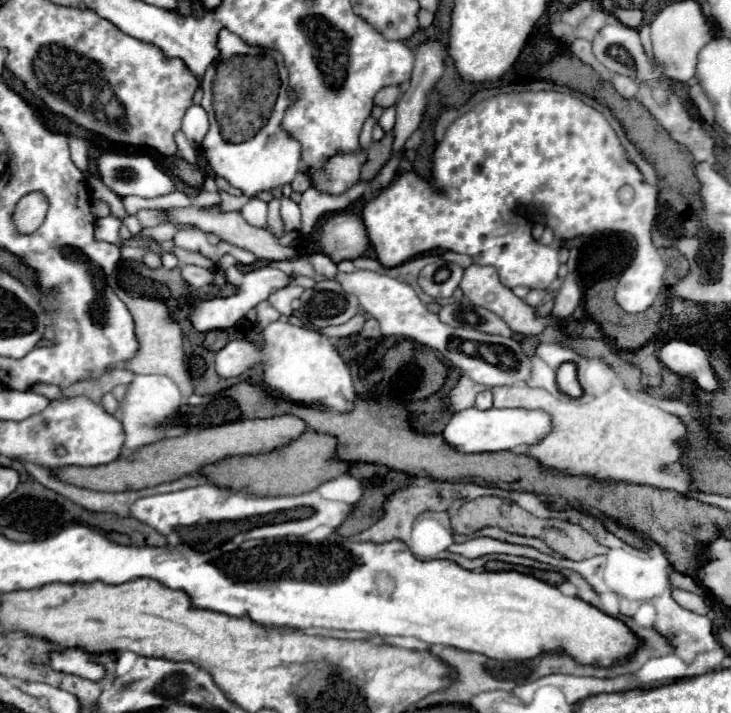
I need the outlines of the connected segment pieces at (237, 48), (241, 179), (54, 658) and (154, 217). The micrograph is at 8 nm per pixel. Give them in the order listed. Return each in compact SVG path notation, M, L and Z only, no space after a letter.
M220 30L217 48L220 51L220 59L230 59L230 56L236 56L236 54L252 54L254 50L242 38L238 38L228 30Z
M212 64L209 66L200 82L202 90L204 90L204 96L200 106L208 112L210 116L210 130L204 138L204 152L206 152L206 158L208 158L208 164L212 166L214 174L220 176L220 178L226 178L232 186L240 188L246 196L254 196L256 192L262 192L262 190L272 190L272 188L280 188L284 184L290 184L296 176L296 172L300 170L300 142L296 142L284 128L282 128L282 116L284 112L292 106L294 102L294 96L288 94L288 78L286 78L286 72L284 72L284 66L280 66L282 70L282 92L278 96L278 102L272 110L272 116L268 120L268 124L252 138L252 140L246 140L242 144L228 144L222 136L220 136L220 130L218 130L218 124L216 124L216 118L214 118L214 110L212 110L212 80L216 76L216 66Z
M68 648L64 652L54 652L50 654L50 666L58 672L68 672L68 674L78 674L82 678L98 682L104 676L104 666L94 664L92 654L80 650L80 648Z
M140 210L140 212L138 212L138 220L140 220L140 226L148 228L148 226L156 226L156 224L162 224L162 222L166 222L166 216L164 216L162 212Z

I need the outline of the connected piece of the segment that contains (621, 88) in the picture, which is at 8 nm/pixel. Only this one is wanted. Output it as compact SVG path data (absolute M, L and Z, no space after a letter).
M616 76L616 78L614 78L614 86L616 86L618 92L622 92L622 96L626 96L626 98L632 98L632 96L636 94L636 82L632 82L630 78Z

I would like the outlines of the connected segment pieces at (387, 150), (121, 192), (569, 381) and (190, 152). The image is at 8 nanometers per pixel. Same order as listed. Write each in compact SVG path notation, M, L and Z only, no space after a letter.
M388 132L388 134L384 134L382 140L370 144L368 162L362 168L362 180L372 180L382 170L384 162L388 162L388 158L392 154L392 142L394 142L394 134Z
M104 152L104 154L98 158L96 164L98 164L100 180L102 180L112 192L116 192L120 198L124 198L124 196L156 198L156 196L164 196L164 194L176 192L176 186L174 186L170 174L166 174L150 156L144 156L144 154L126 156L126 154Z
M564 362L558 368L558 388L568 396L574 396L574 398L582 396L582 388L576 376L576 366L572 362Z
M178 130L176 132L176 146L178 146L178 152L180 152L180 156L186 160L186 162L190 162L190 164L198 164L198 160L196 160L196 150L194 150L194 146L186 140L186 136Z

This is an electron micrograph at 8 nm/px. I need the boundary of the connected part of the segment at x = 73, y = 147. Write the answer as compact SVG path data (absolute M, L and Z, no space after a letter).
M68 136L70 152L72 152L72 162L82 170L88 172L88 142L84 138Z

